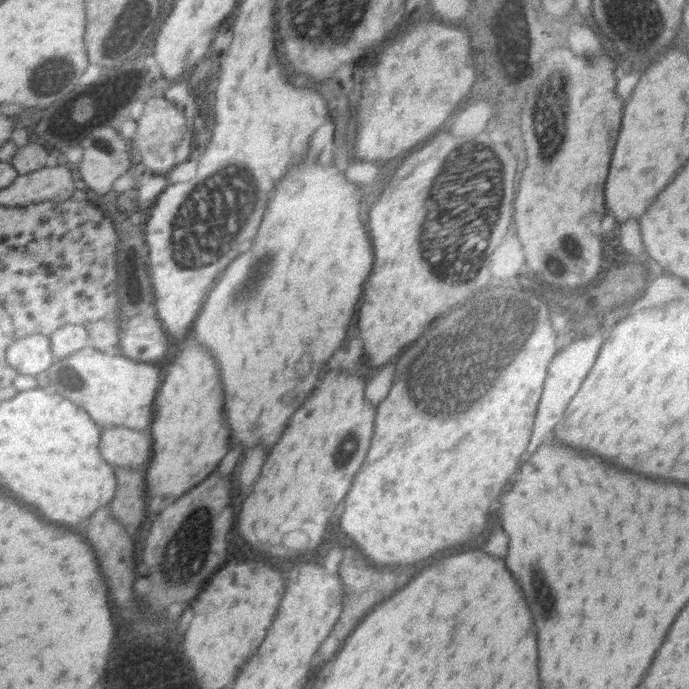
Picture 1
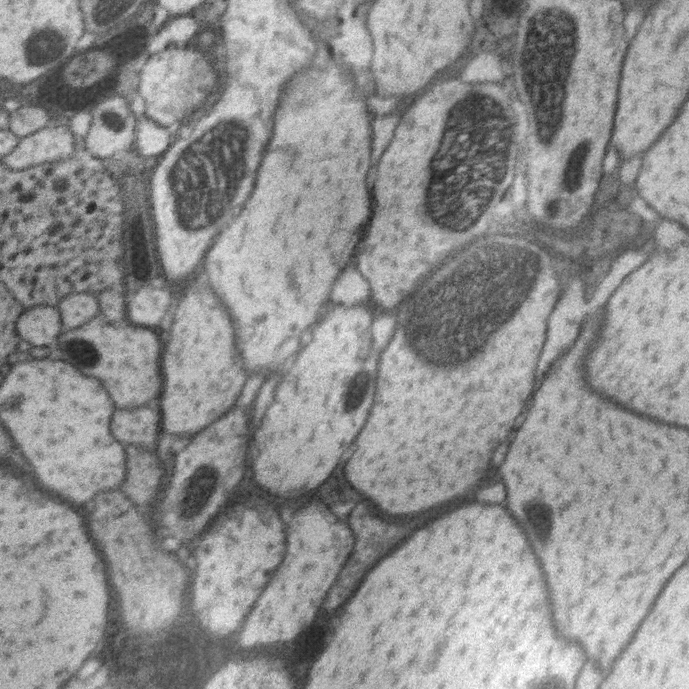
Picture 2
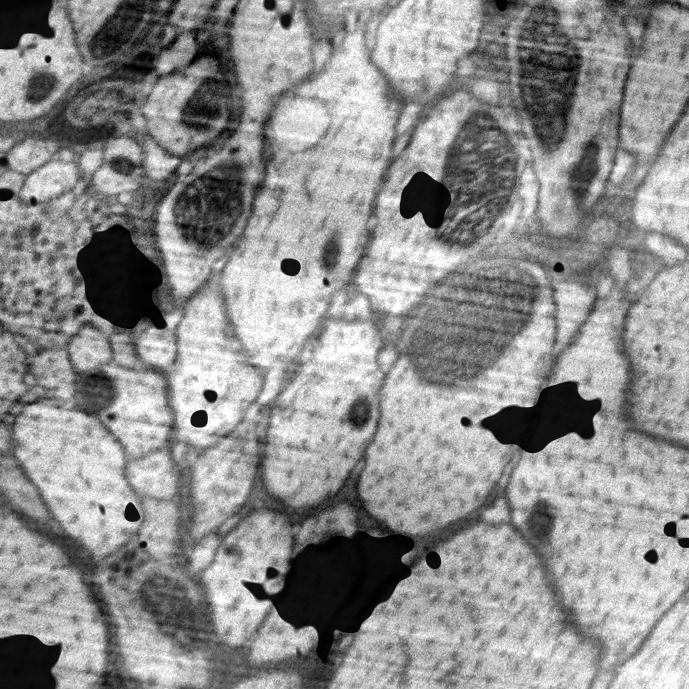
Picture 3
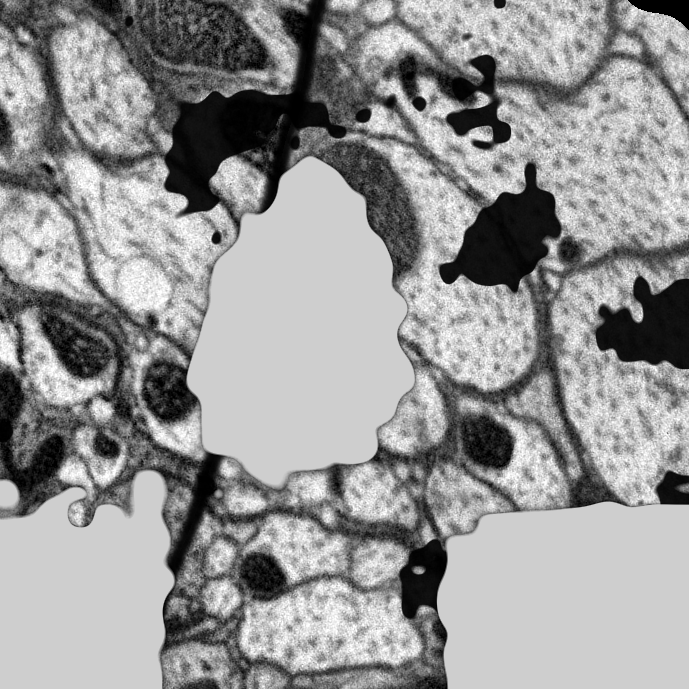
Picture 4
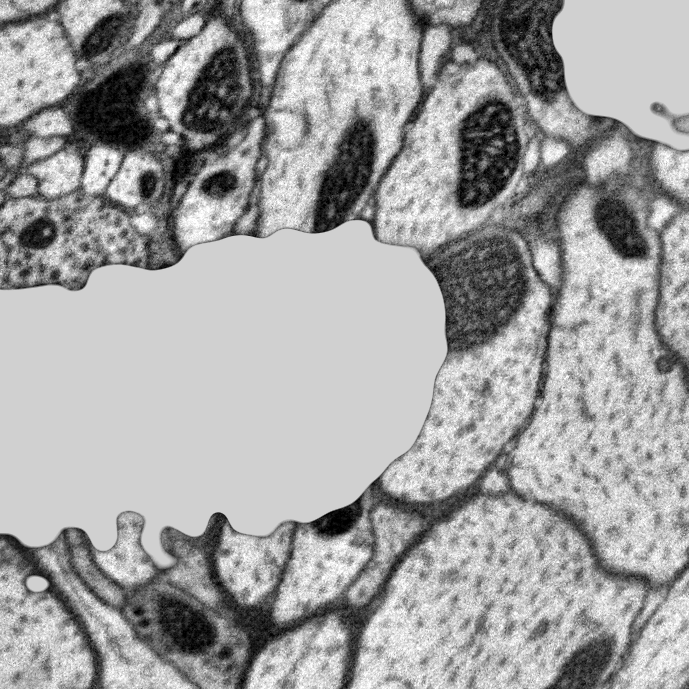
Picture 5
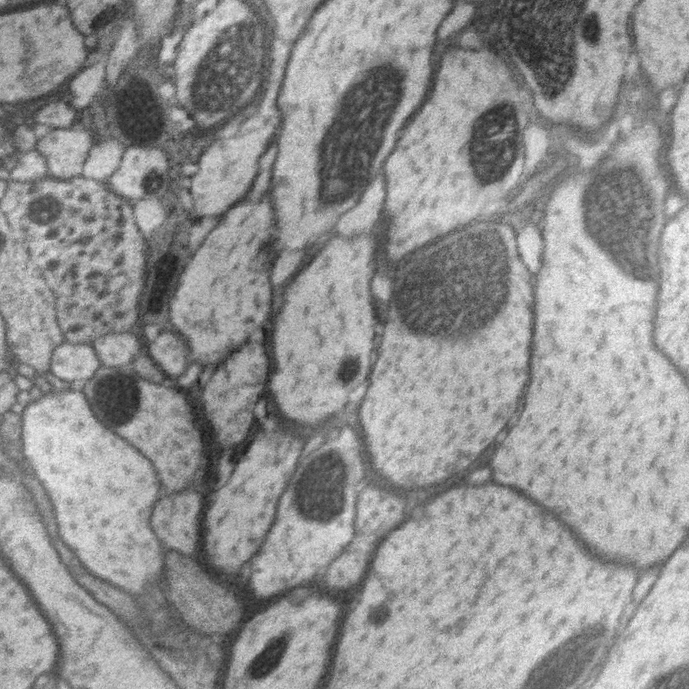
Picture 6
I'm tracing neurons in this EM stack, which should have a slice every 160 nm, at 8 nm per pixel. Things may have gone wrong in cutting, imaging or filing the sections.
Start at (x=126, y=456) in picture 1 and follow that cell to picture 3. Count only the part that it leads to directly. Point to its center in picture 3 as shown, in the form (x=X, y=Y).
(x=154, y=476)

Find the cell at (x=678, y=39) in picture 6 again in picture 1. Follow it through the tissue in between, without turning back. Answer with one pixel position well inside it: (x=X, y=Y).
(x=671, y=111)

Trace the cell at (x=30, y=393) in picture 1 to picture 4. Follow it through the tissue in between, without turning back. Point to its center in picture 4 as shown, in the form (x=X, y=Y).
(x=327, y=623)

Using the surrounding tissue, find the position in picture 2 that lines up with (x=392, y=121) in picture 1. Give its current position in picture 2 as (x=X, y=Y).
(x=391, y=85)

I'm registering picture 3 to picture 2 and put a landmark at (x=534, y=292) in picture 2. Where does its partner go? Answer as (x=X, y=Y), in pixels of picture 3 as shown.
(x=535, y=328)

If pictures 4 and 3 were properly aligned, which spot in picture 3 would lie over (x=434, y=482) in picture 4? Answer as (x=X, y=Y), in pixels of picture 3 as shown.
(x=270, y=498)

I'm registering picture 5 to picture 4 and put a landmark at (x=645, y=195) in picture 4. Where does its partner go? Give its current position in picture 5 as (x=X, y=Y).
(x=623, y=539)

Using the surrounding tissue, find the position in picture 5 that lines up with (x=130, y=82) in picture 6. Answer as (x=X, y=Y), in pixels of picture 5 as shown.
(x=126, y=98)

